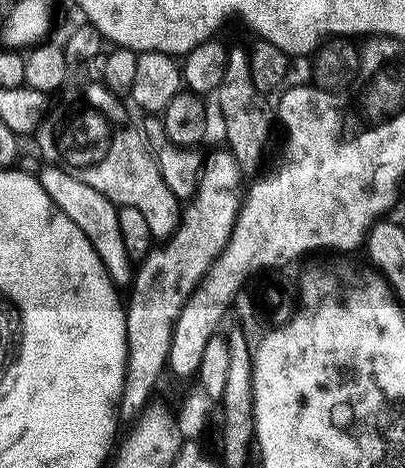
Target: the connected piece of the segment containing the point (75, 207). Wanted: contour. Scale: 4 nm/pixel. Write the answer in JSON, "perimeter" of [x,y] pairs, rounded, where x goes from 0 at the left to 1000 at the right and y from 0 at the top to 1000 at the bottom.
{"perimeter":[[[114,350],[111,363],[96,370],[96,385],[106,408],[136,434],[215,511],[225,511],[225,528],[235,528],[235,545],[254,553],[254,571],[264,571],[264,588],[277,596],[279,607],[291,613],[319,613],[328,607],[333,560],[314,545],[314,526],[304,521],[304,502],[294,494],[291,440],[269,429],[252,412],[235,408],[235,400],[215,400],[195,382],[185,382],[160,361],[143,361],[138,355]]]}

